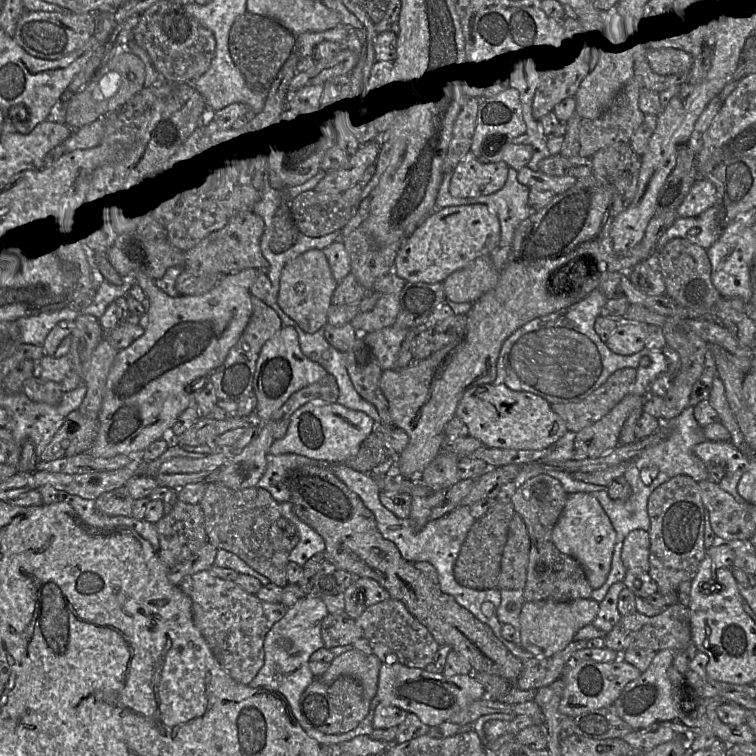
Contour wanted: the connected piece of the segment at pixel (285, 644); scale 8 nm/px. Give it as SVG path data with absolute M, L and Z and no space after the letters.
M308 595L288 608L286 615L276 622L264 640L264 665L256 677L248 684L253 688L264 688L282 694L288 701L293 715L303 730L320 745L341 744L358 736L369 736L373 732L373 717L376 707L380 704L375 696L371 701L367 716L352 731L344 734L327 735L315 730L304 718L300 708L300 697L315 679L309 668L310 657L318 649L324 647L321 636L323 619L329 614L321 597Z

